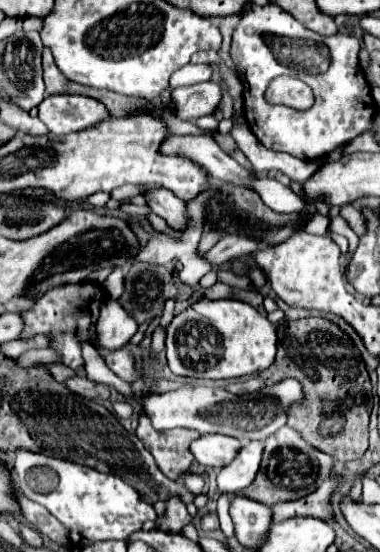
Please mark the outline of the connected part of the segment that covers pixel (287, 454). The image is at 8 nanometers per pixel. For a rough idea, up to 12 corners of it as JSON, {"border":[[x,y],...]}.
{"border":[[284,425],[258,475],[234,495],[268,507],[316,491],[330,455]]}

